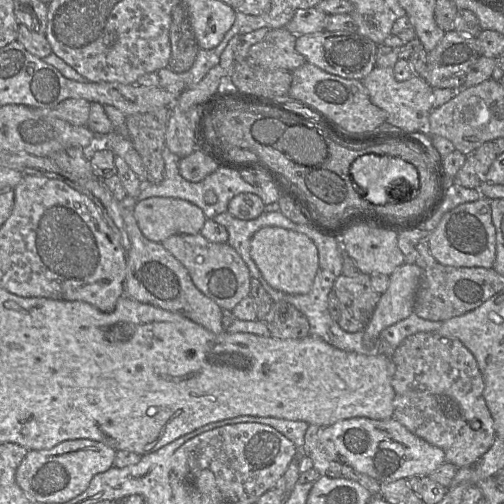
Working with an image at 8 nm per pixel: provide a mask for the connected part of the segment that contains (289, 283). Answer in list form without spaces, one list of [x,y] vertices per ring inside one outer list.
[[[263,227],[251,238],[250,255],[272,288],[287,294],[307,294],[311,290],[319,256],[317,247],[305,234],[282,227]]]

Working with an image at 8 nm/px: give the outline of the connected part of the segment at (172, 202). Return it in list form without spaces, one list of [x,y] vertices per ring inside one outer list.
[[[149,197],[137,202],[133,206],[133,216],[142,234],[158,243],[173,235],[196,235],[206,221],[198,206],[168,197]]]

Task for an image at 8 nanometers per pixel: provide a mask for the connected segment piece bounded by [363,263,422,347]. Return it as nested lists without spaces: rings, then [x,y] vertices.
[[[402,264],[390,276],[387,290],[381,294],[371,319],[363,330],[363,345],[373,347],[387,327],[414,312],[415,294],[422,275],[416,264]]]

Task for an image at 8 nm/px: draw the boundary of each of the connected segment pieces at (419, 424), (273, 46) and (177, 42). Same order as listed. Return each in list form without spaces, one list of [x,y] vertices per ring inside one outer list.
[[[418,332],[407,337],[397,346],[391,355],[391,360],[395,365],[395,372],[391,381],[395,392],[393,399],[393,417],[416,436],[434,446],[441,448],[445,453],[446,461],[452,463],[457,468],[470,467],[474,465],[491,448],[496,437],[494,420],[483,395],[485,381],[475,356],[459,339],[441,336],[438,334],[438,332]]]
[[[286,27],[271,29],[266,36],[249,49],[246,61],[263,69],[294,71],[307,63],[297,52],[297,35]]]
[[[182,3],[172,10],[170,45],[168,67],[175,73],[188,71],[195,62],[199,46],[192,30],[188,9]]]

